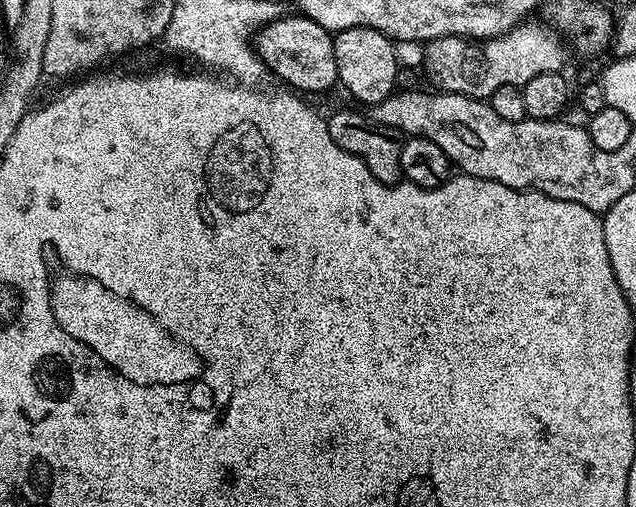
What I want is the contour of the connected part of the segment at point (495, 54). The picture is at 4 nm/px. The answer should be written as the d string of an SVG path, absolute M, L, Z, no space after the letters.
M532 18L516 28L511 28L507 36L495 36L489 40L447 36L427 41L422 51L424 72L436 83L435 87L439 91L487 101L502 86L519 88L530 82L530 78L538 78L538 74L564 72L569 49L564 37L551 24L539 24L536 18Z

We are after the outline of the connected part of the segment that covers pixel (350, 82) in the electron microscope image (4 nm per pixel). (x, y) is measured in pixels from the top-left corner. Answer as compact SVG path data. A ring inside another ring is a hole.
M351 28L335 33L332 37L336 59L336 79L339 87L345 88L356 100L365 106L382 102L397 91L396 48L388 37L373 28Z

